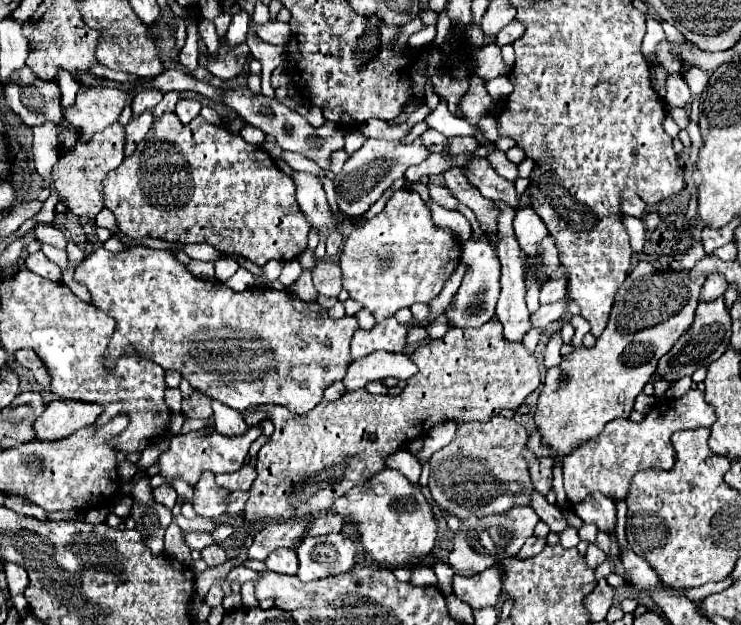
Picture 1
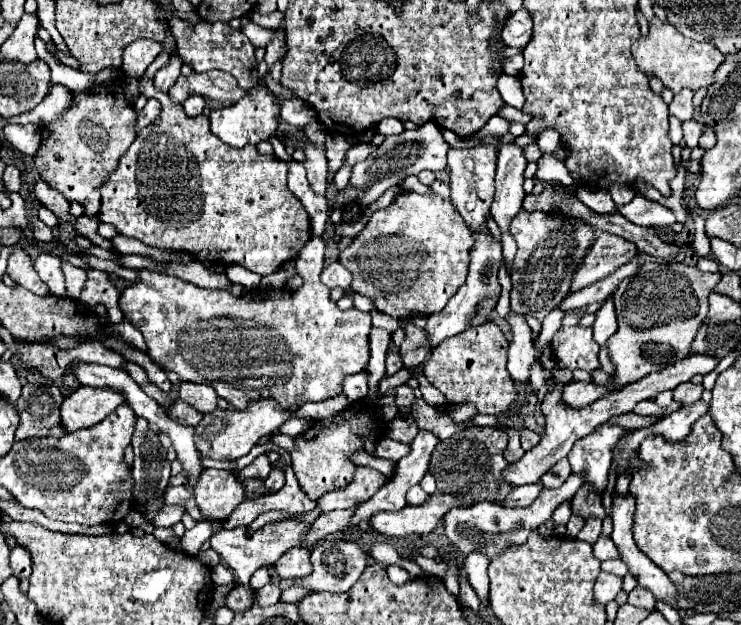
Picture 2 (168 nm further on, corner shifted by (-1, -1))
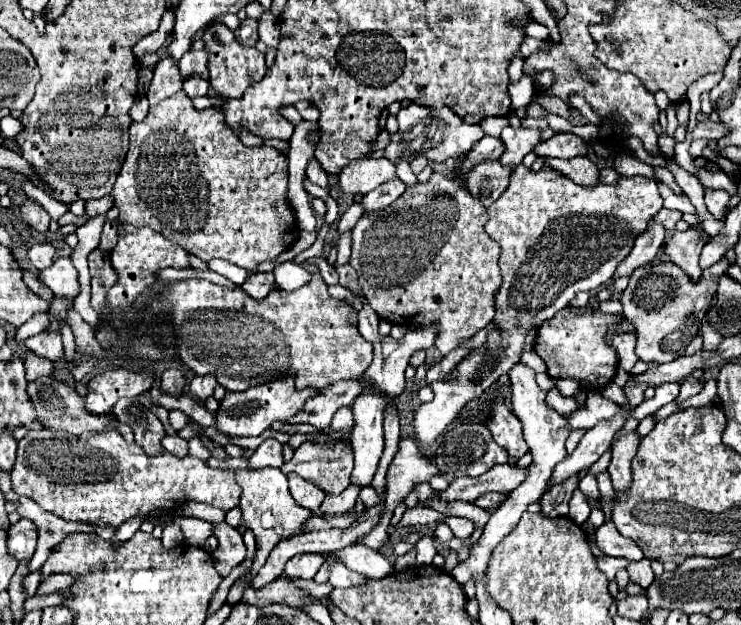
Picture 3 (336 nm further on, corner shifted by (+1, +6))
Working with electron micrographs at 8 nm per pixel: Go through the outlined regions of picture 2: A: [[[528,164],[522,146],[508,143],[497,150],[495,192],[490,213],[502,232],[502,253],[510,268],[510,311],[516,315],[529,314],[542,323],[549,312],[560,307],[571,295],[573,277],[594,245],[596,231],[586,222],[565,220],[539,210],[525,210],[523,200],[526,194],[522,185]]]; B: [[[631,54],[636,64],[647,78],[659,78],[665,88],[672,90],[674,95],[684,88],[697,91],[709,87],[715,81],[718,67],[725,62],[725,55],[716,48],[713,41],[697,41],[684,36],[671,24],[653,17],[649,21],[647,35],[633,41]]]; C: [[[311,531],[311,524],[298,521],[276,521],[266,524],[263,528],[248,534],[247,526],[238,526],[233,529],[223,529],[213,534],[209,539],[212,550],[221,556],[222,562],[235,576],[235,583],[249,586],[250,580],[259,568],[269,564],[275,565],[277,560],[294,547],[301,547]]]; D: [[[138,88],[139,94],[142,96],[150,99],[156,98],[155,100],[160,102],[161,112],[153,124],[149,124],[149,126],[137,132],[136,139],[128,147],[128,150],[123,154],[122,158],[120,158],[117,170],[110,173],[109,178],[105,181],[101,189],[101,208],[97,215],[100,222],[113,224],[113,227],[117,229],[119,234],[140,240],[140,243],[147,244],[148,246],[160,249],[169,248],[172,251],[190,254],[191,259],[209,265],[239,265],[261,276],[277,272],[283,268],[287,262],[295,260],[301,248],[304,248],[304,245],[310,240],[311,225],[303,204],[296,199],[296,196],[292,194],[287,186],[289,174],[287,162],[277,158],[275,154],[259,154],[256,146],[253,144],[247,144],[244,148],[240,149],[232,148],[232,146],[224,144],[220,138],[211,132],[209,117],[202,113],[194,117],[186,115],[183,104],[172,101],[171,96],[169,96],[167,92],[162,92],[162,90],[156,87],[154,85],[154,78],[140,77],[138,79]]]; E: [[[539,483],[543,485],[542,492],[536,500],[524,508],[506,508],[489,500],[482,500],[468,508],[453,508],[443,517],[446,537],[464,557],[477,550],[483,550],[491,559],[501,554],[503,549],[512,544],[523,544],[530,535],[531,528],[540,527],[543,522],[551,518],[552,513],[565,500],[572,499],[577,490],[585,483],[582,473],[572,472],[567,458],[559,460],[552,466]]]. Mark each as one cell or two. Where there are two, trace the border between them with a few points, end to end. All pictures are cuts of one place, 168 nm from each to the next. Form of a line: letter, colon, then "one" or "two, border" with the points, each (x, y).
A: two, border (522, 206), (508, 224), (508, 233), (516, 246), (510, 267)
B: one
C: one
D: one
E: two, border (572, 472), (558, 487), (543, 488)

